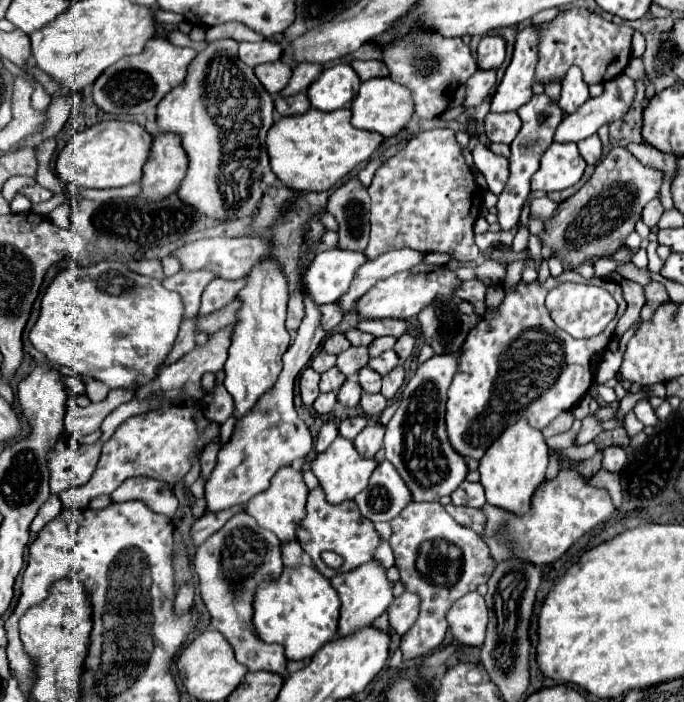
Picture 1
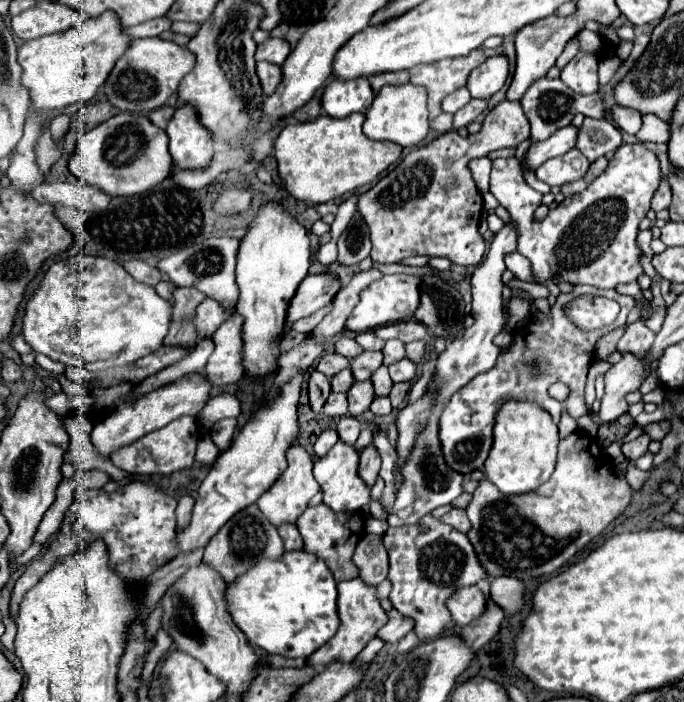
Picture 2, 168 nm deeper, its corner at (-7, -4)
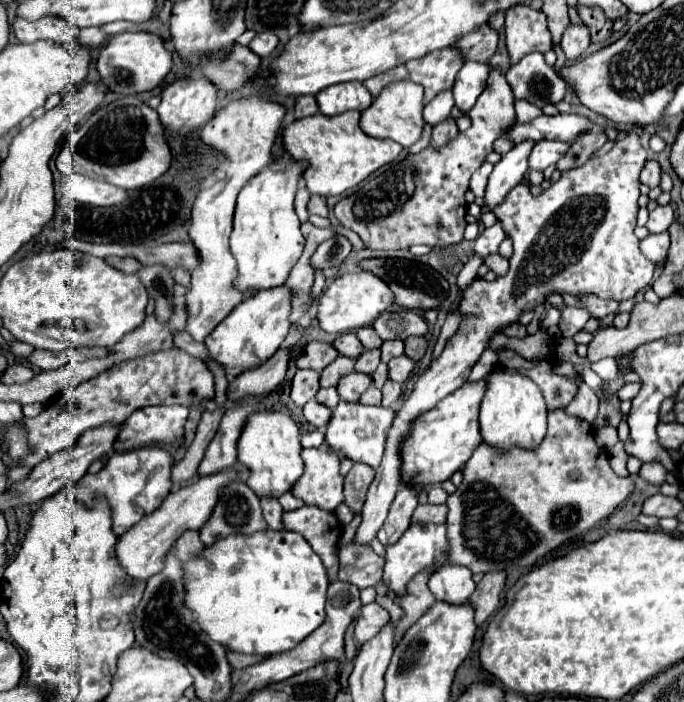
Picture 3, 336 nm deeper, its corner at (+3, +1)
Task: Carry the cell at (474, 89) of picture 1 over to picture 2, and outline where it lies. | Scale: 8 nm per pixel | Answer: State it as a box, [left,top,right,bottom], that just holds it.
[454,100,490,128]

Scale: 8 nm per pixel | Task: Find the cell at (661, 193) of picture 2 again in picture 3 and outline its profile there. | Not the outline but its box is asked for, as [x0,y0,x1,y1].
[640,159,662,187]

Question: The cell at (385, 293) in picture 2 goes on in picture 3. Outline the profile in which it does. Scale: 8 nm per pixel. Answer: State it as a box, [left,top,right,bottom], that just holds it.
[318,271,394,333]

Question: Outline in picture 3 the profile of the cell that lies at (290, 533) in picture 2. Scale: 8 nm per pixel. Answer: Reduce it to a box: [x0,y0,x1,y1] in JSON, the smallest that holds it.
[260,499,282,531]

